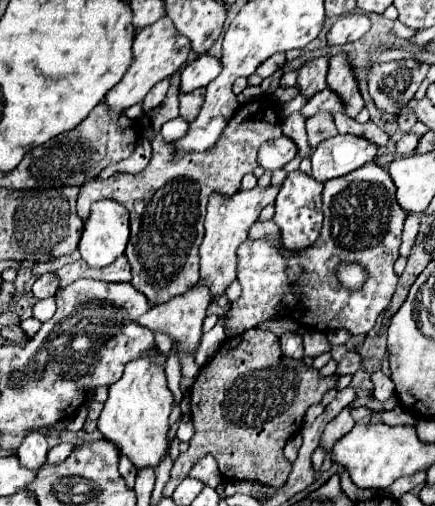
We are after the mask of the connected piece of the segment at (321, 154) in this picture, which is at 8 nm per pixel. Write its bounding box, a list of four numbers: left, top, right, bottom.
[311,136,377,182]

